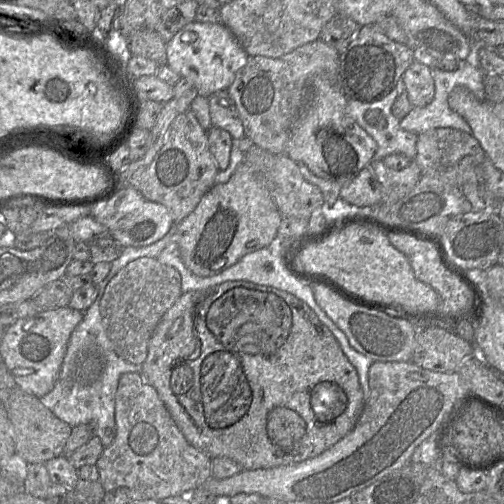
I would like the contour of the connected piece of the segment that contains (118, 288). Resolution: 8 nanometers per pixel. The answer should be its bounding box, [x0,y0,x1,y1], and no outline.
[99,257,181,365]

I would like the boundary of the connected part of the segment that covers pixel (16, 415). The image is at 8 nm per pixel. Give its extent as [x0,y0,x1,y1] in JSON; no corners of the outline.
[2,386,72,464]

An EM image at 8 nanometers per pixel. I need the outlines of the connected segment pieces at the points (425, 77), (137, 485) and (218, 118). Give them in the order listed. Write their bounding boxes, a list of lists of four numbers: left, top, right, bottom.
[[402,59,435,107],[95,372,212,499],[208,91,244,140]]

